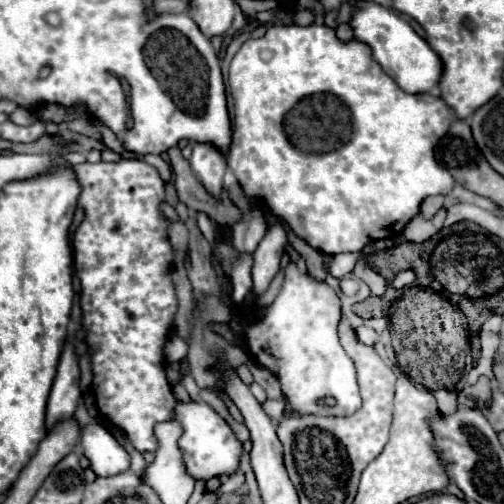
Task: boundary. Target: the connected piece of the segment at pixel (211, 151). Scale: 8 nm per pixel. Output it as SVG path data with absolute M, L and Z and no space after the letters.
M193 144L193 156L191 156L191 168L201 178L203 186L219 196L223 190L223 174L227 168L227 154L219 150L213 144Z

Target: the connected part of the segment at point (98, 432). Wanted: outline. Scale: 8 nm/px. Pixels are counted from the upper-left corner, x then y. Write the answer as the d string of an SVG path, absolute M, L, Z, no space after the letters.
M91 420L81 432L81 448L91 462L91 470L99 478L121 474L131 466L127 450L115 440L115 436L109 430L105 430L95 420Z

